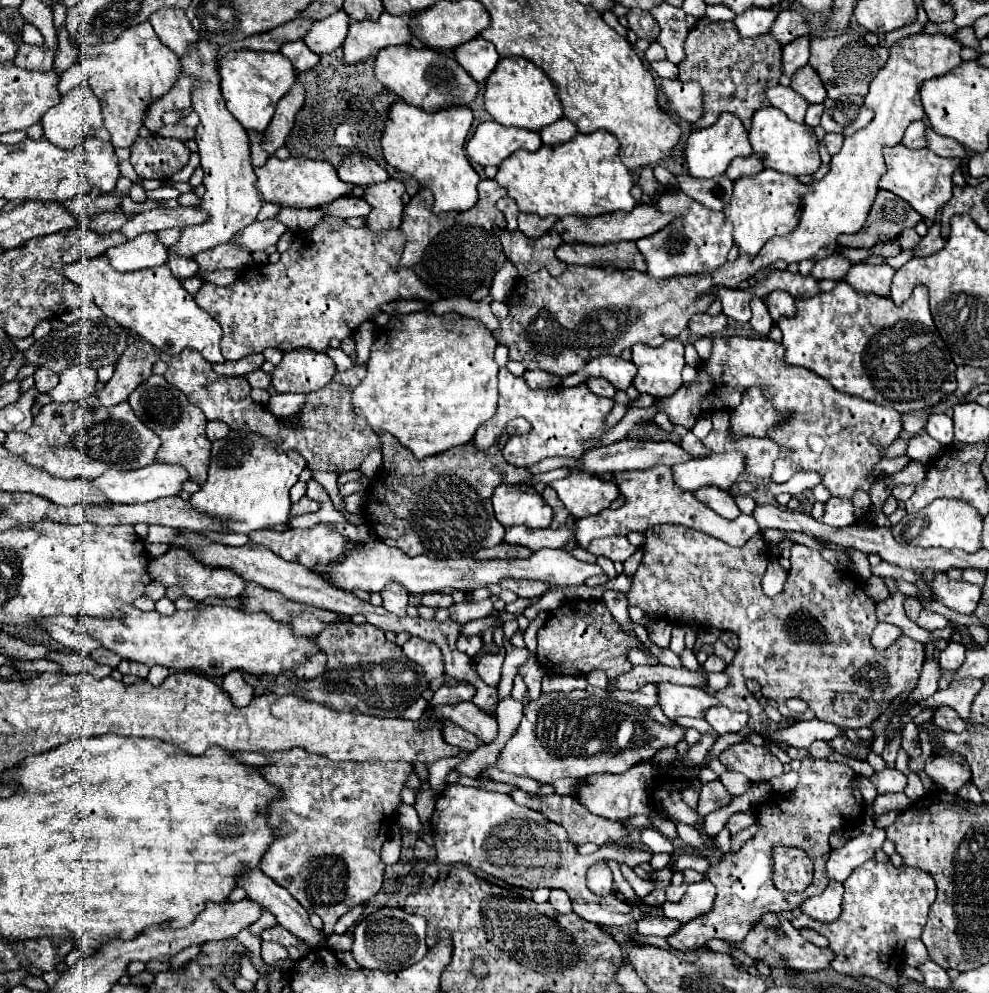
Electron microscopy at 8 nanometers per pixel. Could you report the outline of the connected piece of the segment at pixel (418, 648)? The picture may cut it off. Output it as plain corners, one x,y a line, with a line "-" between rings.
410,637
406,643
404,643
404,655
422,665
424,667
424,673
426,673
426,679
432,681
432,679
438,679
444,675
444,663
442,663
442,653
440,649
434,645
434,643
428,643
428,641
422,641
418,637

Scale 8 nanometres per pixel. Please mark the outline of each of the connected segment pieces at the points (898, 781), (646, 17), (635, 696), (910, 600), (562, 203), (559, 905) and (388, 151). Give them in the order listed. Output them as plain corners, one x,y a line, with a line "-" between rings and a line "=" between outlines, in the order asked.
882,769
878,773
874,773
870,777
872,785
876,787
876,791
880,795
884,793
898,793
898,791
904,791
906,783
908,783
908,777
904,773
900,773
898,769
=
630,9
626,19
628,19
628,27
638,35
638,39
646,39
646,41
652,43
660,35
660,27
656,25
656,21
650,15
650,11
=
646,685
638,691
622,691
622,689
608,687
608,695
610,695
610,699
620,701
620,703
636,703
642,707
656,705
656,685
=
906,597
904,609
906,609
906,615
908,615
912,621
916,621
916,619
918,619
918,613
922,611
922,603
920,603
918,597
=
598,129
594,133
578,133
572,141
560,143
560,145
542,145
538,151
516,151
512,157
502,161
498,165
498,175
496,181
508,191
508,195
518,203
522,213
536,213
540,217
556,215
556,217
598,217
604,213
612,211
632,211
634,209
634,199
630,195
630,189
634,185
634,179
630,171
622,165
620,161
620,143
618,139
604,131
=
552,889
552,891
550,891
550,903
552,903
552,907
554,907
558,913
568,913
568,911
572,911
570,897
568,897
568,893
564,893
562,889
=
396,101
388,109
388,121
382,131
382,151
384,159
398,171
412,175
422,187
428,187
434,193
434,213
442,211
464,211
476,205
478,191
476,185
480,181
478,173
472,169
470,161
466,159
464,143
468,131
472,127
472,111
470,109
440,109
440,113
424,113
424,109
416,109
404,101

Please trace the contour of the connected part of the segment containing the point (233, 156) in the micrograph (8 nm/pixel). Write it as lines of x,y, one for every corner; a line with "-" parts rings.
198,39
196,43
192,43
188,47
188,53
180,57
182,73
196,77
196,85
192,87
192,109
200,115
200,125
196,127
196,143
202,159
204,187
206,187
200,207
210,213
210,219
206,223
186,227
176,247
170,249
170,253
182,255
182,257
194,257
196,253
212,249
214,245
228,243
240,229
256,221
256,215
264,203
258,189
254,187
256,175
250,161
248,133
226,109
224,99
220,95
216,57
218,57
218,45
204,39

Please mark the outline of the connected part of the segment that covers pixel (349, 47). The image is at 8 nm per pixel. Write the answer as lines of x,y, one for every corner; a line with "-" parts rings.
382,13
378,21
352,21
344,41
344,59
348,63
374,57
380,49
390,45
410,43
410,17

